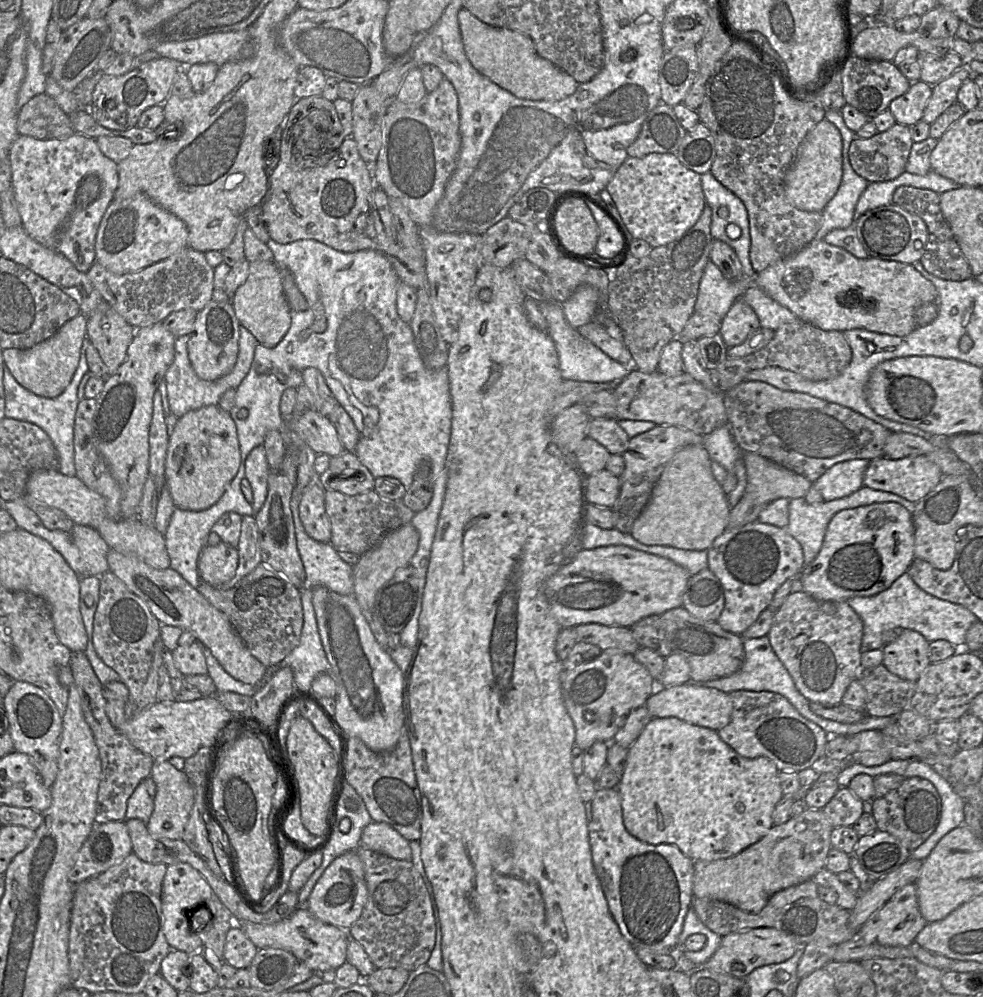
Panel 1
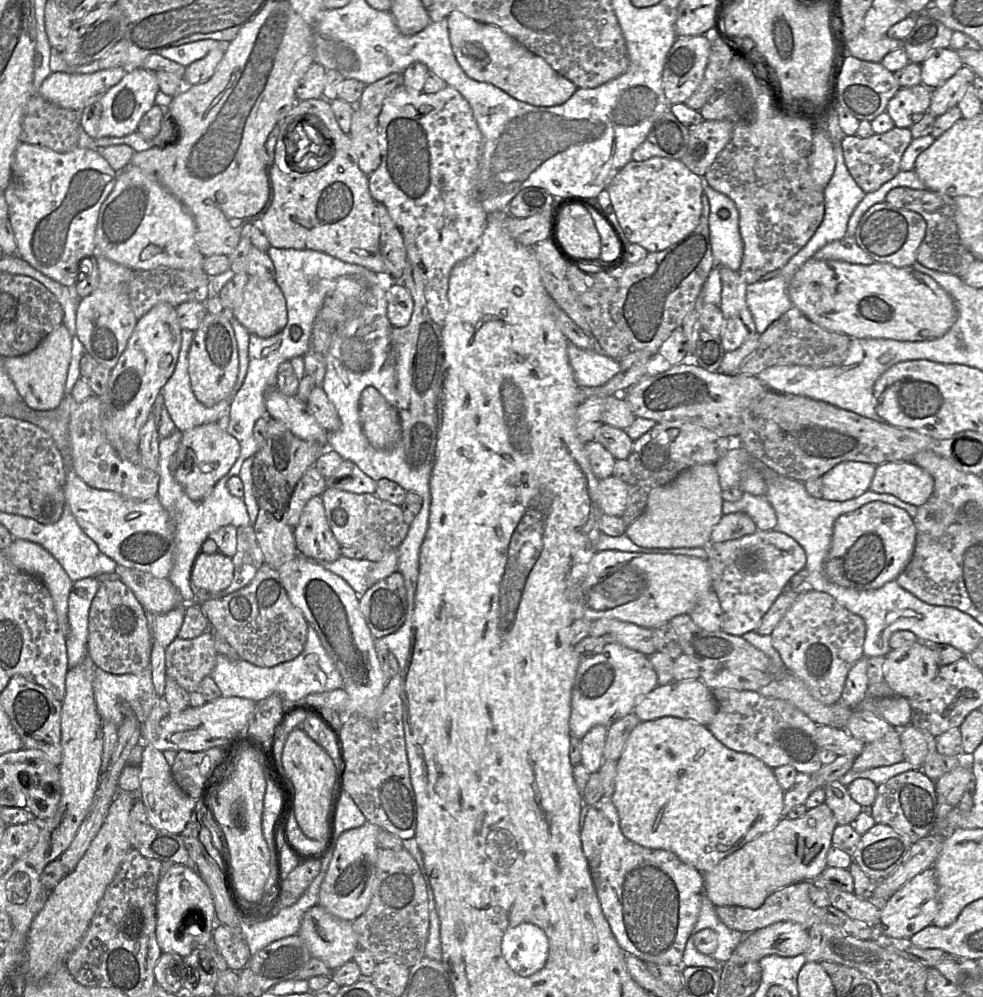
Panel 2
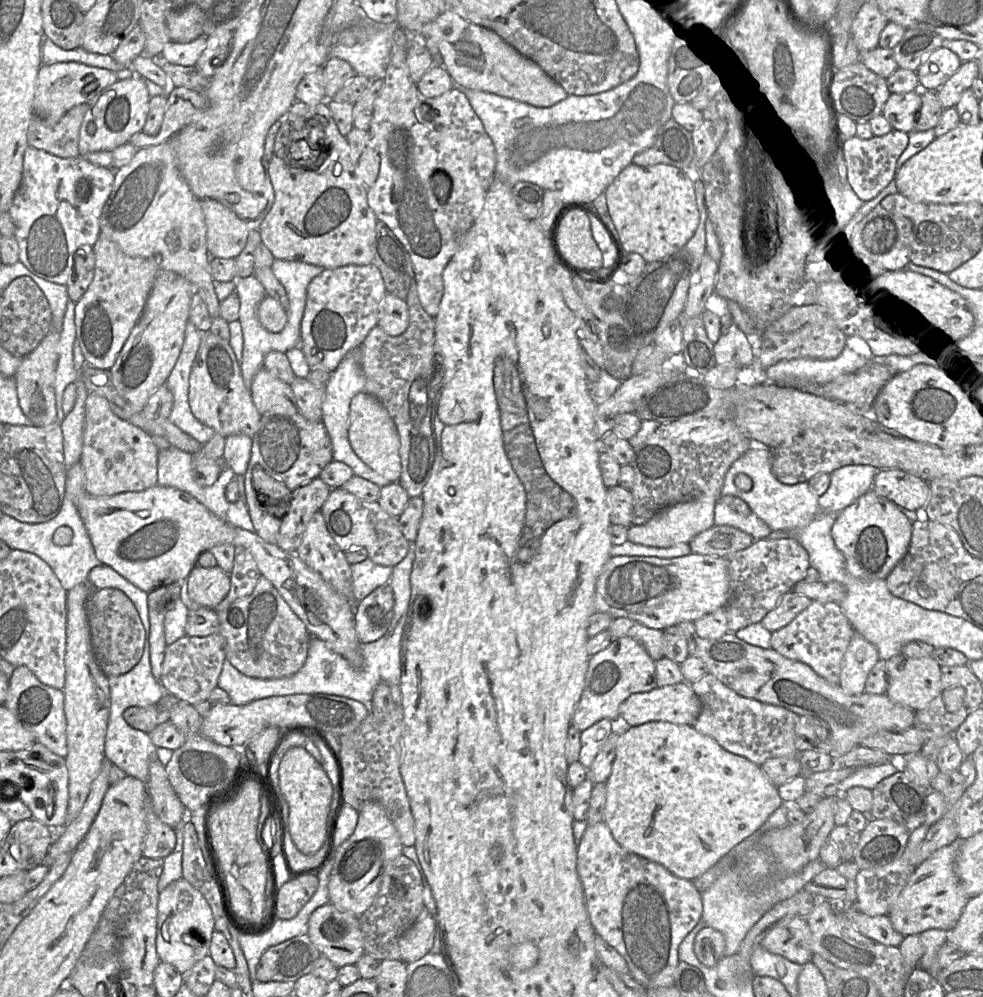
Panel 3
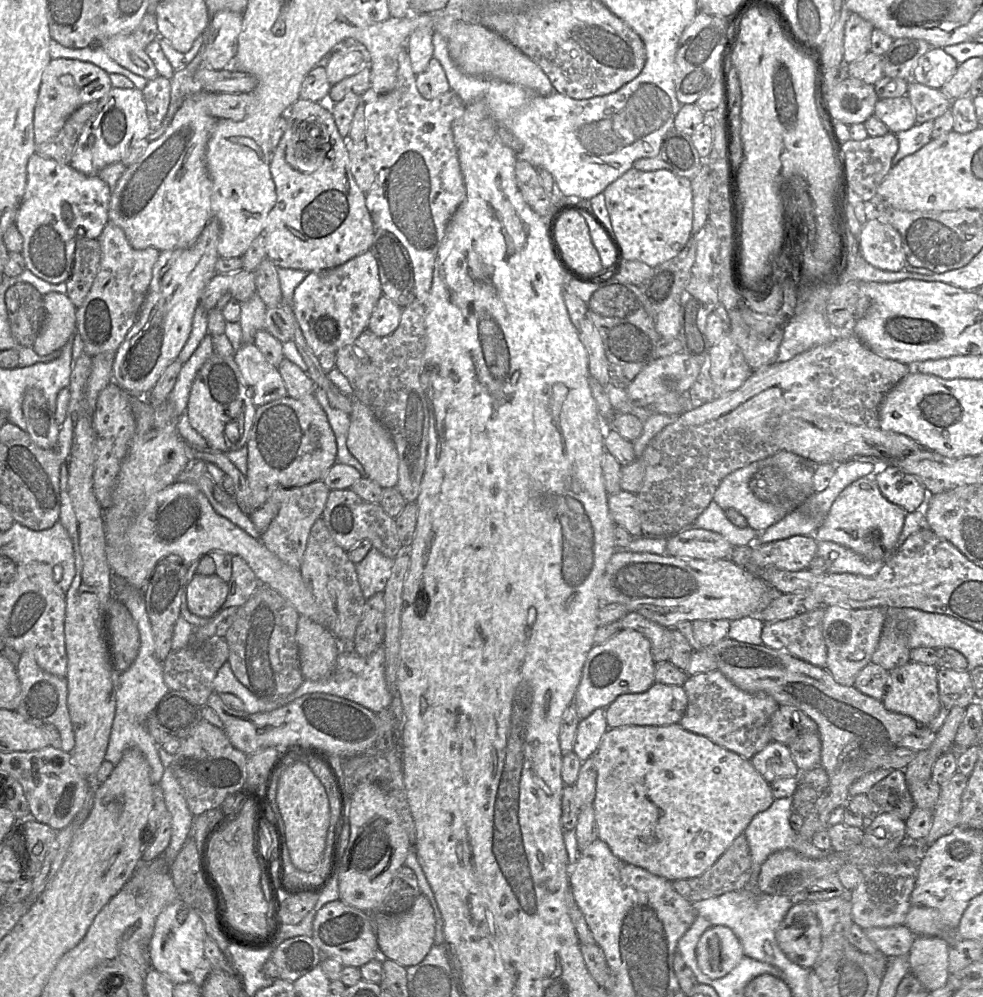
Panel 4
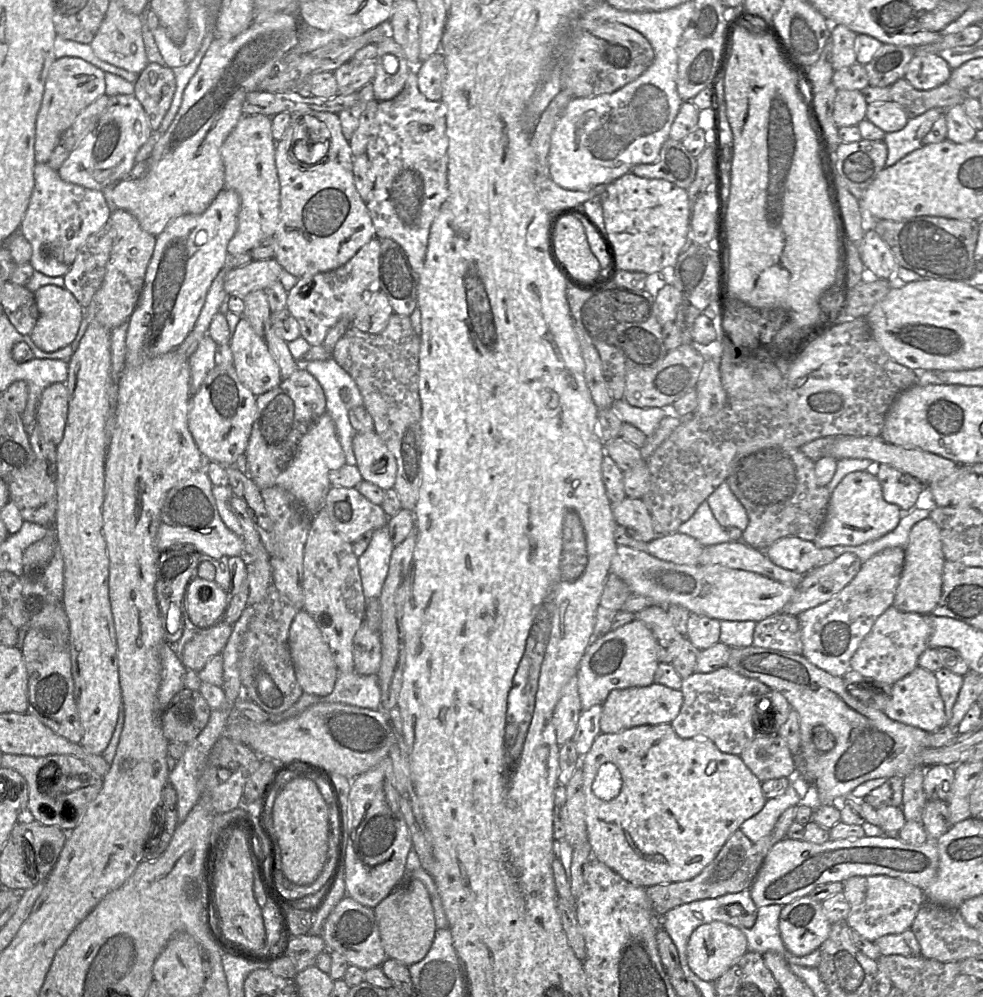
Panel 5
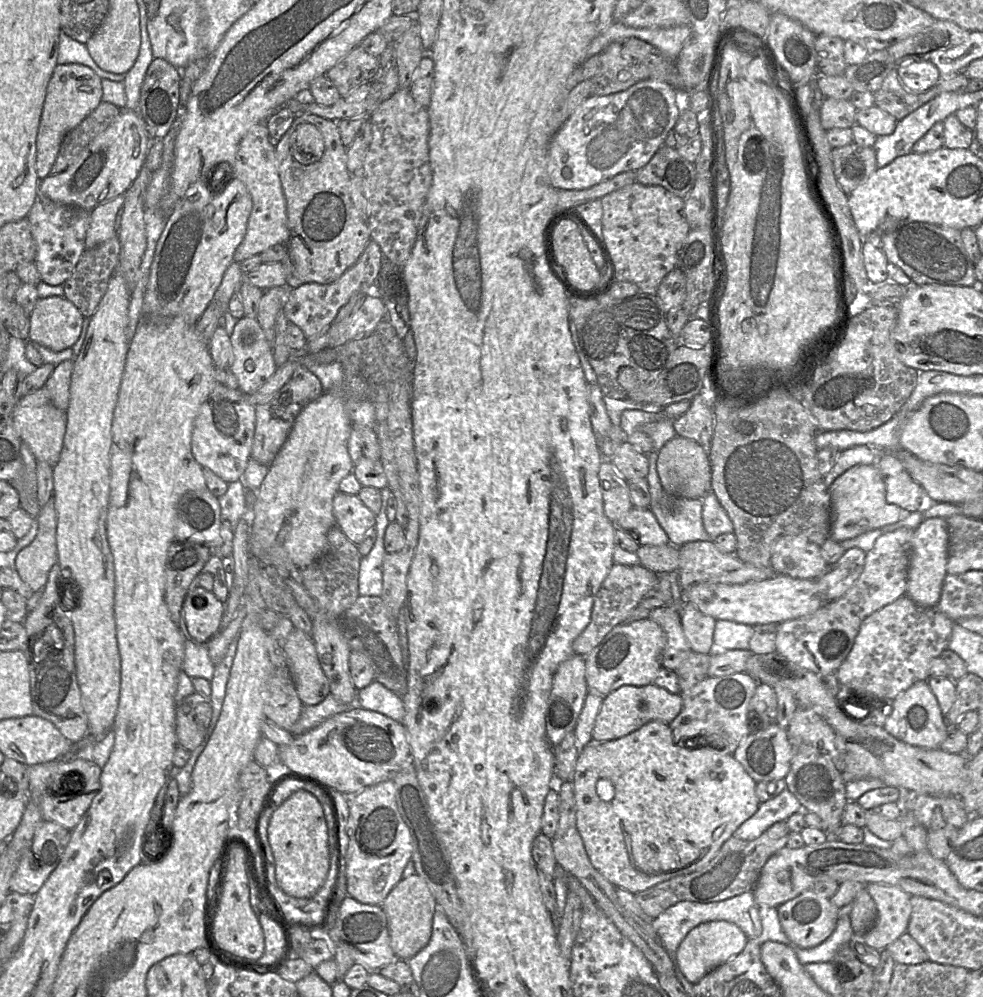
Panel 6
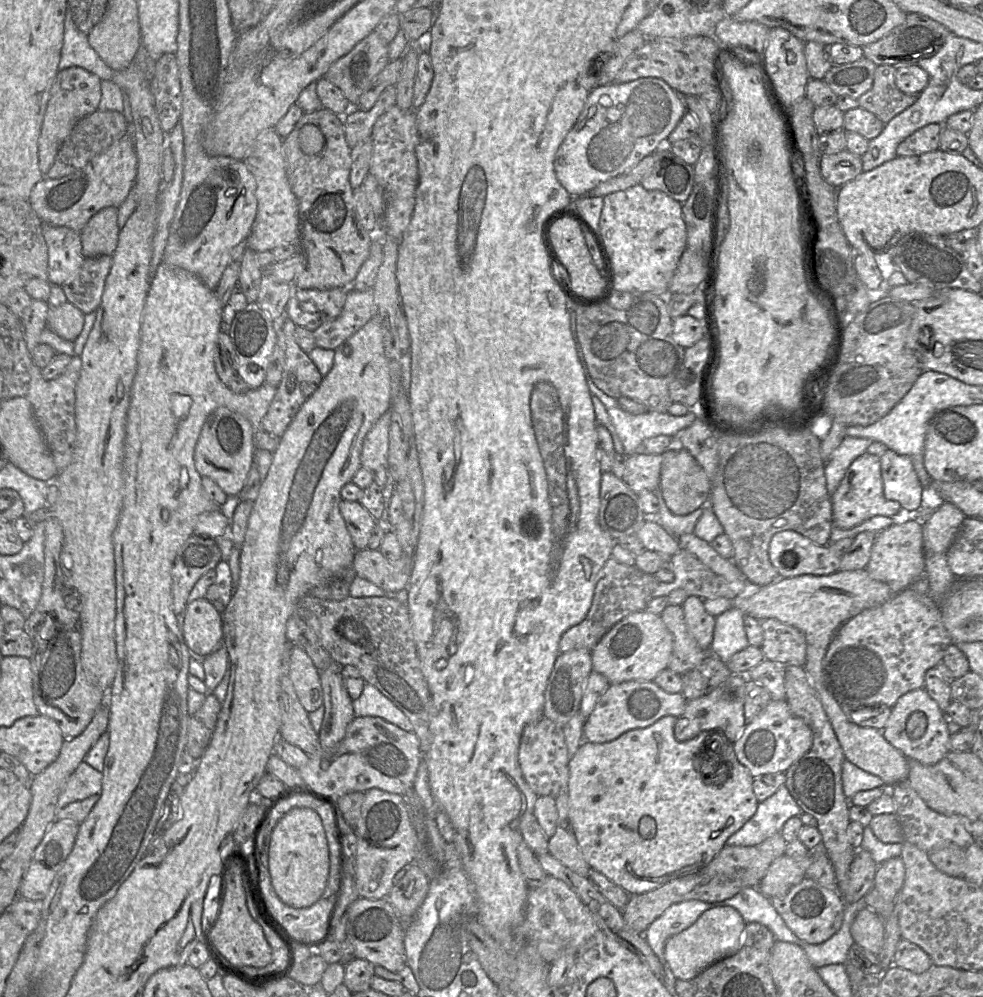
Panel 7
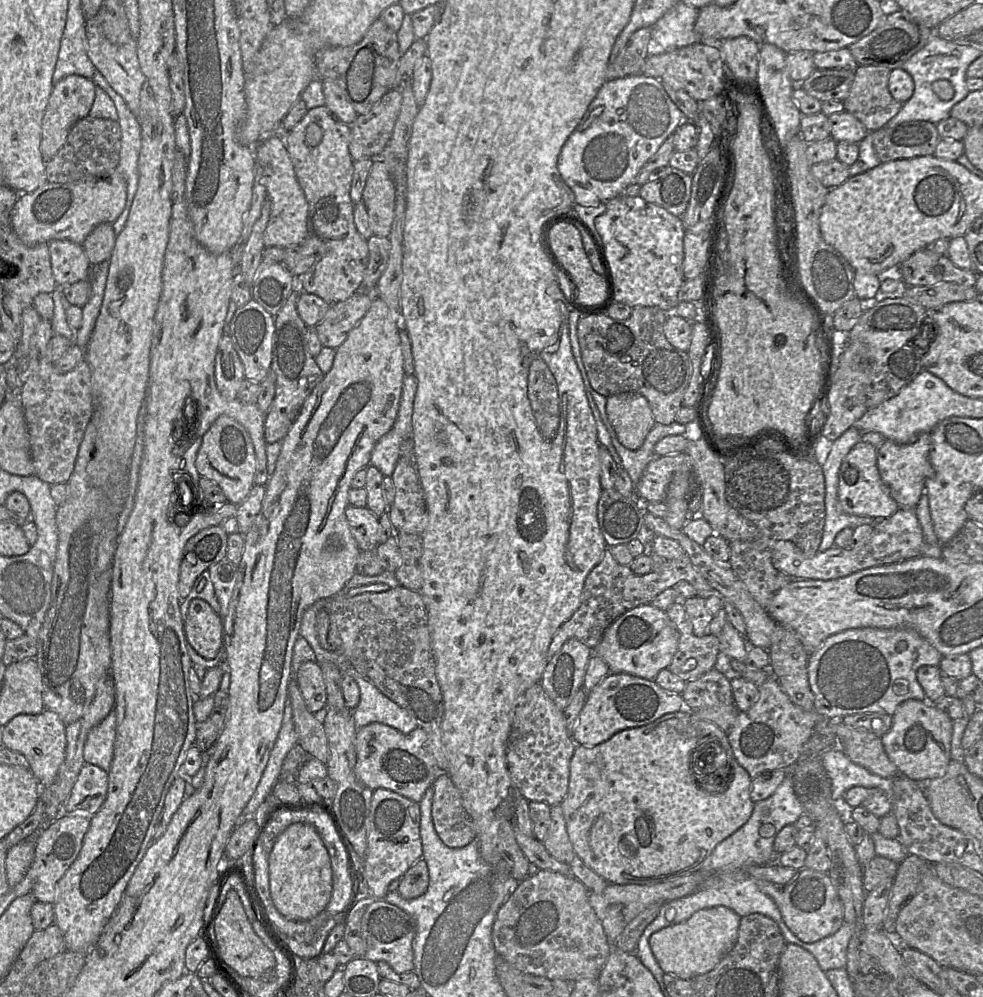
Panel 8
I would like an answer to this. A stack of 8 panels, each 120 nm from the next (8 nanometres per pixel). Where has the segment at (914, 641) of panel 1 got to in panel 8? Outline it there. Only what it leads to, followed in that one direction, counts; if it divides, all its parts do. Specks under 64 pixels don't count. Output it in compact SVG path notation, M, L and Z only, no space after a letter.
M909 699L901 703L892 716L890 730L881 737L884 750L889 759L897 766L899 774L918 783L925 783L944 776L951 761L953 722L949 716L926 699L923 701Z

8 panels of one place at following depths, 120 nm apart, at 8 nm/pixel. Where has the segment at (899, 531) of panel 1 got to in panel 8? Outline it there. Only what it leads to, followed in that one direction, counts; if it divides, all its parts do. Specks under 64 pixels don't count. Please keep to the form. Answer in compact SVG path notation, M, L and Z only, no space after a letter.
M867 442L857 443L845 456L838 473L838 500L849 515L888 518L900 509L881 479L877 467L877 448Z

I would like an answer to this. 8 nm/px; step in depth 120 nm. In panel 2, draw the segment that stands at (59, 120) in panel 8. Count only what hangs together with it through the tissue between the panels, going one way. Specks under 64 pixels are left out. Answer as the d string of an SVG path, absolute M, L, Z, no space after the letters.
M122 66L86 74L55 71L43 81L37 94L60 107L82 111L125 74Z

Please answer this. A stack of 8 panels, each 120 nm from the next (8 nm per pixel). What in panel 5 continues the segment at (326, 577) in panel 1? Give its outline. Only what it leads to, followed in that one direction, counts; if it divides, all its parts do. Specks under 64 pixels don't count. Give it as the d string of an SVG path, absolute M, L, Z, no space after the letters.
M388 526L372 532L367 549L358 558L362 590L366 600L379 599L393 549Z

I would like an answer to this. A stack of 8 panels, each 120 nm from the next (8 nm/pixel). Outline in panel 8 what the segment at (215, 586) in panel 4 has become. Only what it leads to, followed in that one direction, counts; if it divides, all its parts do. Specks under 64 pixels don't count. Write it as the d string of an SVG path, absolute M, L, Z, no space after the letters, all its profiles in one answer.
M202 599L191 601L184 622L186 644L202 657L223 657L223 618Z

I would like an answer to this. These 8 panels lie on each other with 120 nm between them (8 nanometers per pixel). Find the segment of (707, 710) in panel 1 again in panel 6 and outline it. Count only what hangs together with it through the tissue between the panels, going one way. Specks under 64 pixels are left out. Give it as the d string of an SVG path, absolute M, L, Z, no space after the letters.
M654 683L645 686L623 685L603 698L594 723L592 740L599 742L616 740L654 720L670 724L681 709L680 693L670 693Z

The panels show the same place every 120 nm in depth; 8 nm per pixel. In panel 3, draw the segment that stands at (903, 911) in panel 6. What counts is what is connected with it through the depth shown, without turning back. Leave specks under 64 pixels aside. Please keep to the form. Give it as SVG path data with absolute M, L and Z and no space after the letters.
M923 824L910 832L904 853L896 861L884 866L862 869L856 877L858 911L868 916L888 915L892 905L914 872L914 855L919 850L930 826Z

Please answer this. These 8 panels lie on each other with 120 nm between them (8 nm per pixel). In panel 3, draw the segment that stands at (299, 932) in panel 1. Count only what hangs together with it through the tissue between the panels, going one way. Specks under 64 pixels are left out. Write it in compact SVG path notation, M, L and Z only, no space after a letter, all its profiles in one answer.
M332 903L318 907L309 918L308 936L319 952L326 956L337 968L355 965L365 954L364 936L359 916L352 912L341 911Z

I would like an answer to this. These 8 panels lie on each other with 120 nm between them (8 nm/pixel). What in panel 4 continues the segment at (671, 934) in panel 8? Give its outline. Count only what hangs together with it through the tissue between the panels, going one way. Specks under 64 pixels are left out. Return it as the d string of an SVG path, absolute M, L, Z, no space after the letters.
M727 926L708 928L696 947L696 959L700 970L711 979L727 975L745 956L741 942Z

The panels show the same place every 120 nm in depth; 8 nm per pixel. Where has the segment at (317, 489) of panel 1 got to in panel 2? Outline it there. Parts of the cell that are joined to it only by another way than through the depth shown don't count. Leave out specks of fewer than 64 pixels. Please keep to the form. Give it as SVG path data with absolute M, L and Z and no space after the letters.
M321 496L305 504L293 530L299 555L317 562L333 562L341 556L341 545L329 527Z

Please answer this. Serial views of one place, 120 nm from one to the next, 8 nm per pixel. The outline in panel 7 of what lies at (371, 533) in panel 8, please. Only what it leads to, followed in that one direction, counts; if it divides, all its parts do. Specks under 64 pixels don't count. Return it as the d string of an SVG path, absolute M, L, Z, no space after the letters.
M342 499L339 510L356 550L367 549L376 520L359 501Z

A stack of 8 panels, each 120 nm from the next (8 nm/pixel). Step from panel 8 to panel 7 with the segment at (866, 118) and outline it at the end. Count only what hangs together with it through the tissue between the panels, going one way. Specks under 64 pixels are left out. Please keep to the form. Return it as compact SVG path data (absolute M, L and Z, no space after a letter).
M877 65L871 89L857 99L859 107L877 116L884 124L914 104L920 95L900 91L895 84L895 70L892 65Z

